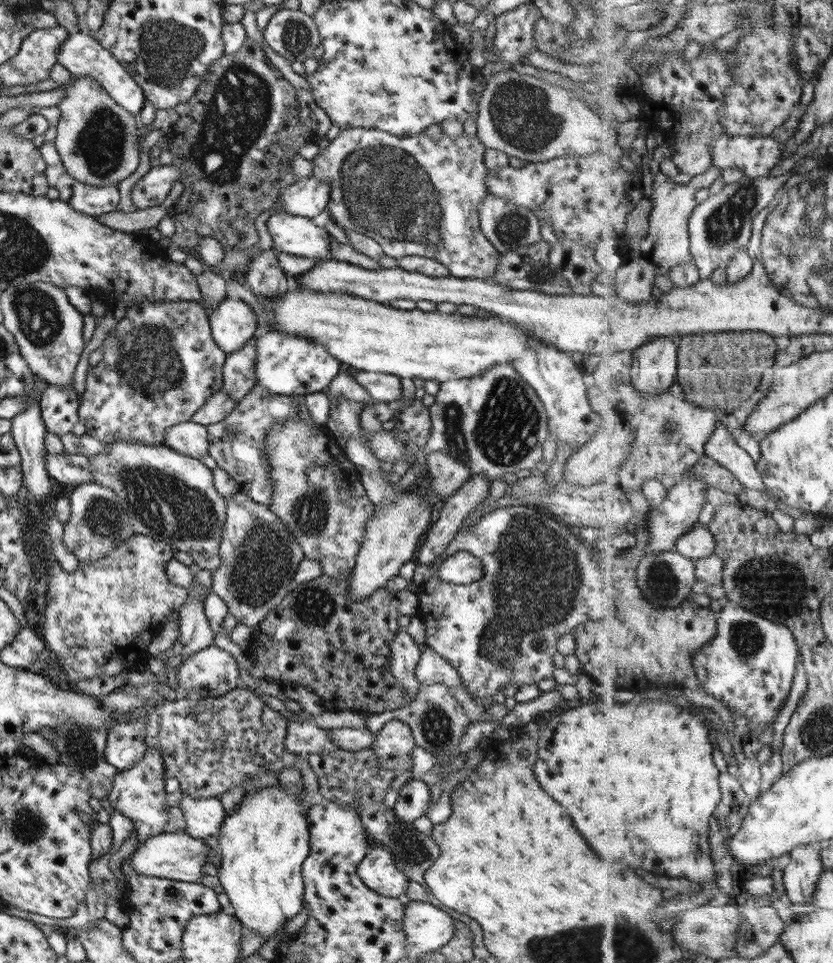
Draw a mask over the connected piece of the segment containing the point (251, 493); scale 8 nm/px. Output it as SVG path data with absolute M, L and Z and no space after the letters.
M255 383L249 392L236 402L231 412L223 420L215 421L206 427L209 438L208 456L213 458L216 467L222 469L237 484L239 491L257 504L271 504L273 486L269 478L271 467L265 459L267 432L273 424L281 424L285 419L295 416L297 395L283 396L271 394L266 388Z

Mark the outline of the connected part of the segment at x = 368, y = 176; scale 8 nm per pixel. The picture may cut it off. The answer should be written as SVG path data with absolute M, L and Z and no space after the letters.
M345 128L340 130L338 135L329 141L327 147L323 149L318 148L317 155L310 160L310 162L312 162L310 176L328 184L330 190L328 192L329 202L326 206L328 218L344 232L358 232L358 234L371 238L375 243L379 244L385 257L398 259L403 256L421 256L440 262L447 268L448 274L451 277L487 281L492 277L493 271L498 265L500 253L497 252L491 243L487 241L487 238L483 236L483 232L480 231L478 223L479 207L488 193L485 180L487 170L485 165L483 165L484 149L476 135L468 137L464 133L455 140L449 139L449 137L443 133L439 141L435 141L423 133L413 136L393 136L388 132L375 130L373 128Z

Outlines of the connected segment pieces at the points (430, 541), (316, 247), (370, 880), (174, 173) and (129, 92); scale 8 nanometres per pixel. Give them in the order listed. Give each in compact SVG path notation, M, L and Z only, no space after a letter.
M483 475L470 476L460 488L437 507L437 520L425 531L423 543L417 550L417 562L429 565L448 545L460 529L469 512L488 498L490 483Z
M280 211L269 215L264 225L274 250L321 260L329 257L327 232L317 227L310 218Z
M376 847L371 849L368 854L366 854L359 864L356 866L357 876L363 881L363 884L384 897L394 898L404 894L407 888L408 878L400 871L394 863L392 854L383 847Z
M157 165L151 167L147 173L133 185L130 199L138 209L159 206L182 172L173 165Z
M69 34L61 43L56 62L64 66L74 78L88 76L97 81L105 93L121 108L132 115L139 113L145 104L141 88L135 84L133 77L105 50L97 41L95 35Z

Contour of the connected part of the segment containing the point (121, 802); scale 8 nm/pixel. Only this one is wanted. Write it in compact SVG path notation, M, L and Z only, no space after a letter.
M147 748L137 764L134 764L131 768L116 771L110 791L106 796L110 810L116 810L123 816L131 819L132 828L135 829L137 839L137 843L134 845L134 851L139 844L142 844L150 836L163 833L163 826L167 824L167 810L169 806L166 803L166 792L164 791L162 774L164 774L164 768L161 755L156 750Z

